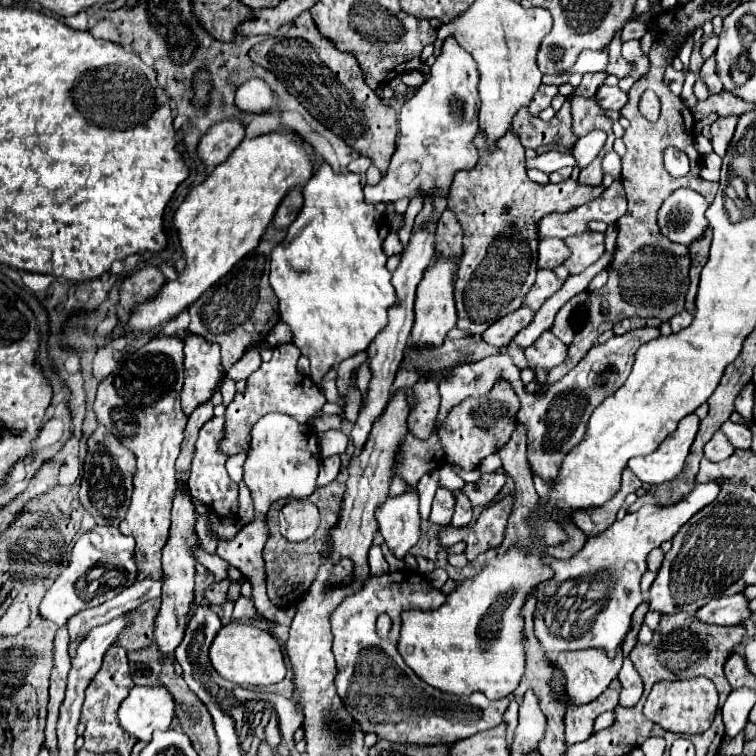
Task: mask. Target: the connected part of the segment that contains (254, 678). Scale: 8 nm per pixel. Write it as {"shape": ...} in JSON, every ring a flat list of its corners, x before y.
{"shape":[[231,621,221,627,211,645,211,663,223,679,239,683,241,687,269,687,283,681,287,673,277,639,255,623]]}

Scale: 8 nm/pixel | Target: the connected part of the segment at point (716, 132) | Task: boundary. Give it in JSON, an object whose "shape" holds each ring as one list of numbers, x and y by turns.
{"shape":[[727,116,717,119,713,125,711,125,711,143,713,143,713,151,723,157,731,139,733,139,733,133,735,133,735,127,737,127,738,116]]}

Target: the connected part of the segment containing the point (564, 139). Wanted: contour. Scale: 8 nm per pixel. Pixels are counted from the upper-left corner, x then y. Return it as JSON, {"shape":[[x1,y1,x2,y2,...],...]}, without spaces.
{"shape":[[569,101,555,113,551,121,541,121,529,113,529,107,521,107,511,123,511,129,519,135,523,147,537,149,541,145,563,145,571,147,577,135,571,129,571,105]]}

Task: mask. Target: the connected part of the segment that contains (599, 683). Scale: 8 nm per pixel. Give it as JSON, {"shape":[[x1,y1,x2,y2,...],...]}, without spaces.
{"shape":[[599,649,559,653,557,665,565,673,571,705,585,705,595,701,619,675,621,663,623,657,611,661,607,653,599,653]]}

